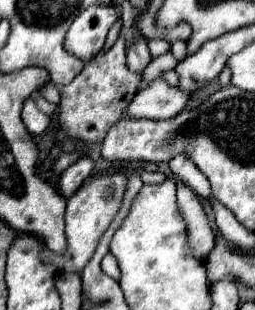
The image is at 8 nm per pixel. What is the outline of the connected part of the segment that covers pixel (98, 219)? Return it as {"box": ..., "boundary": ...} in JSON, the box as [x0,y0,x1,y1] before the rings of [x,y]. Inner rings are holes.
{"box":[41,173,127,273],"boundary":[[[111,173],[111,175],[91,175],[81,187],[79,191],[67,201],[67,209],[65,209],[65,237],[67,237],[67,249],[65,253],[53,253],[47,247],[41,251],[41,259],[49,265],[53,265],[59,273],[81,273],[85,269],[85,265],[89,263],[89,259],[93,257],[99,239],[103,237],[103,233],[109,229],[111,221],[115,219],[123,195],[125,195],[125,187],[127,187],[127,175],[123,173]],[[107,187],[115,189],[115,195],[111,199],[103,199],[103,191]]]}

